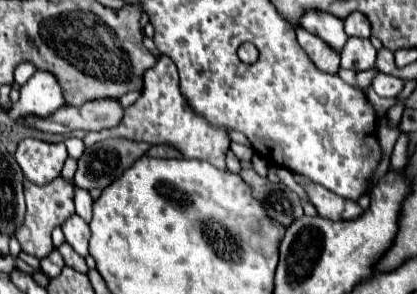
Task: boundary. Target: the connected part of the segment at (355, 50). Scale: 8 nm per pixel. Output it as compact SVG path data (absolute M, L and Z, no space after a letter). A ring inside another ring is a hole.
M349 37L345 49L341 51L341 67L353 69L353 71L365 71L375 65L375 47L369 39L357 39Z

